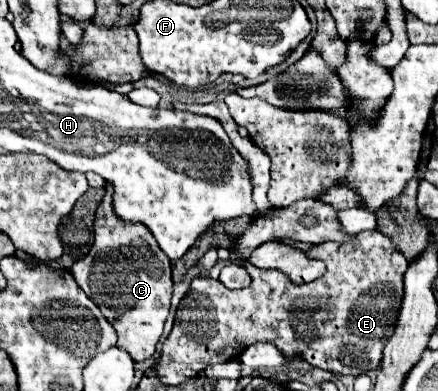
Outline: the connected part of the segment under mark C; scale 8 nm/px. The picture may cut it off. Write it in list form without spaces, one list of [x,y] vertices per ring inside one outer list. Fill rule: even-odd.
[[[105,186],[105,196],[95,212],[95,242],[83,260],[71,266],[71,274],[79,288],[99,304],[107,320],[117,330],[117,344],[125,348],[135,362],[143,362],[155,354],[155,346],[163,334],[163,324],[171,304],[171,260],[159,248],[151,230],[141,222],[119,220],[113,212],[113,188]]]

